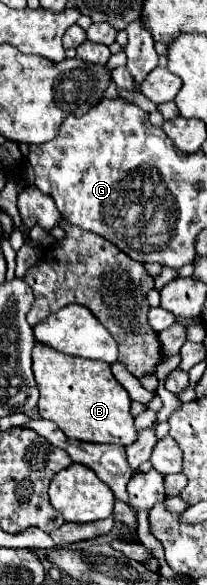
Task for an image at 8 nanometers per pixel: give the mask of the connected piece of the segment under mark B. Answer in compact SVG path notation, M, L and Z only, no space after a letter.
M33 347L33 375L37 381L39 397L39 415L59 425L59 429L69 437L85 443L117 443L127 447L129 443L137 441L137 429L133 425L133 415L129 411L131 399L127 391L117 383L111 373L109 363L91 361L91 359L77 359L71 355L61 355L57 351L49 351L49 347Z

